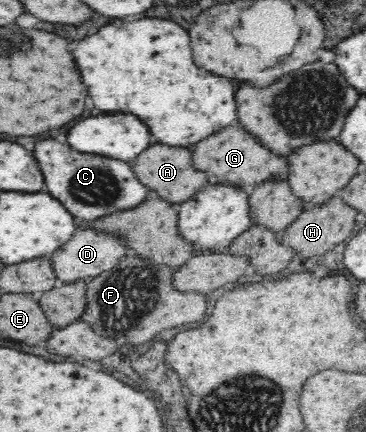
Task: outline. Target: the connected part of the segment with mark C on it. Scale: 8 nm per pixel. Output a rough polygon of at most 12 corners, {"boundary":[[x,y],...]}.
{"boundary":[[37,142],[49,194],[79,220],[145,200],[125,162]]}

